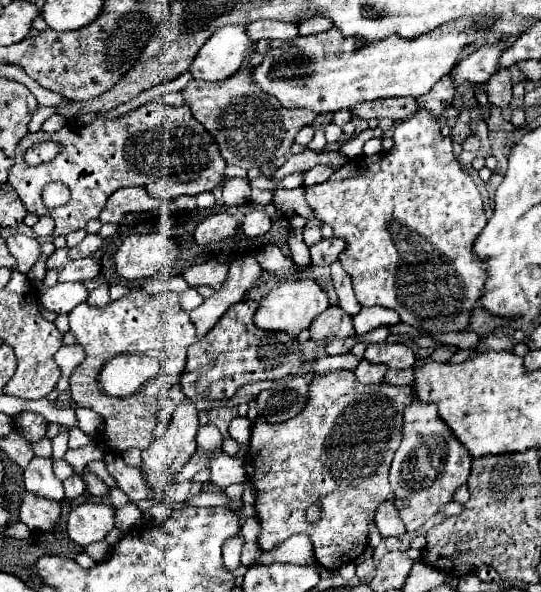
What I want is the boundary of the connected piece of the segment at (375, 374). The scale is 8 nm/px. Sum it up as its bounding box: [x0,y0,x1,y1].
[353,360,387,384]

